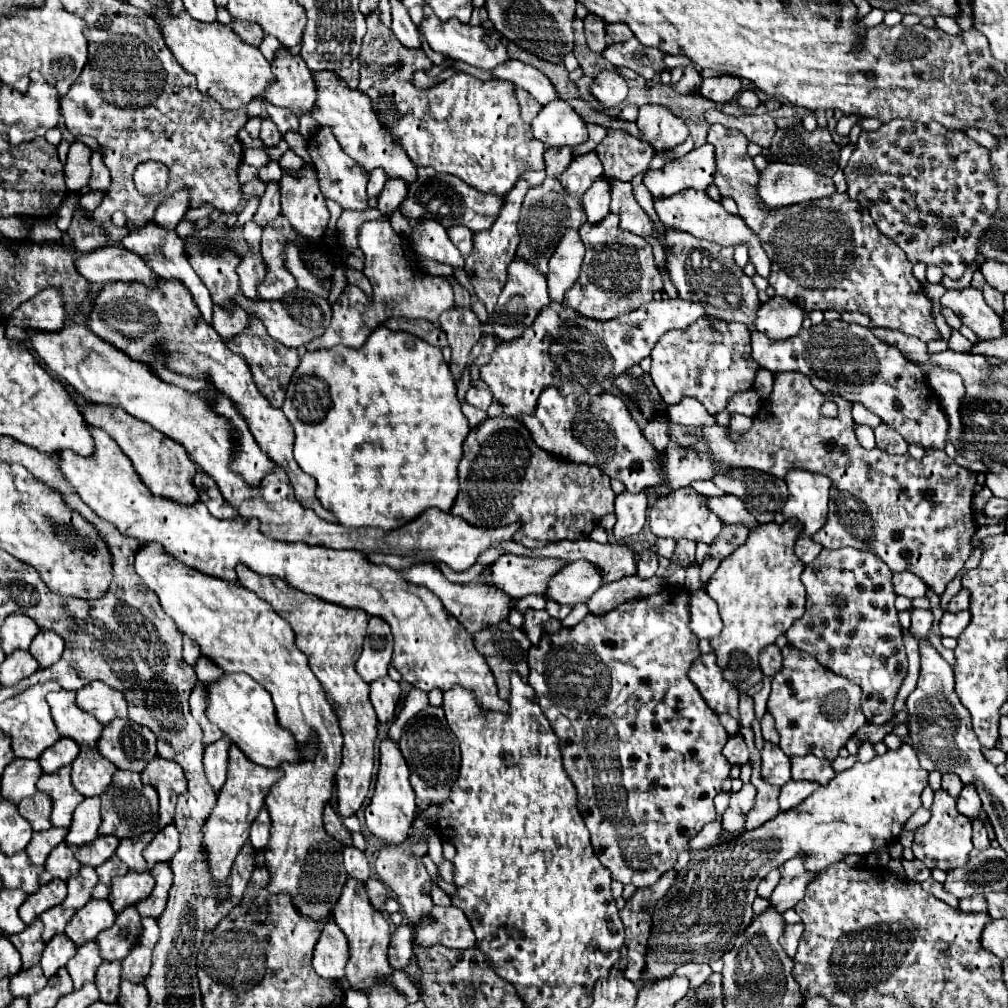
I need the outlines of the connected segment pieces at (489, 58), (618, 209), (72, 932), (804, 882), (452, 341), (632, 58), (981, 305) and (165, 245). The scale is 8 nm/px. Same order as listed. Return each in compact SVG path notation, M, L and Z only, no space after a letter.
M429 15L421 21L419 25L419 31L423 33L425 41L429 43L429 47L435 51L435 53L441 53L445 57L451 57L451 59L459 59L459 61L465 61L473 67L479 67L479 69L493 69L501 63L505 63L509 57L507 57L507 49L503 43L499 43L495 49L491 49L485 39L489 39L485 35L485 29L483 27L471 27L471 25L463 25L459 19L449 19L449 21L439 21L437 15Z
M609 179L611 181L611 213L619 213L619 227L623 227L625 231L631 231L635 235L655 235L653 223L647 217L647 213L641 209L641 205L637 203L635 195L633 195L633 187L631 183L623 183L617 179Z
M91 899L87 905L75 911L71 917L71 923L67 923L65 935L75 943L83 945L87 941L93 941L99 931L107 929L115 921L115 911L111 911L111 905L107 899Z
M801 857L787 861L781 867L781 881L775 887L775 891L769 899L769 905L775 907L775 911L779 911L779 913L785 913L787 909L795 907L795 903L803 899L805 887L809 885L809 881L813 877L815 877L815 873L805 871Z
M453 307L445 311L445 315L437 319L437 323L449 339L449 345L453 351L453 359L449 367L451 367L453 377L459 379L463 367L467 365L469 351L481 337L481 323L477 315L465 307Z
M635 37L625 43L609 45L603 51L603 57L609 59L615 67L629 67L645 79L651 79L667 69L663 63L663 51L657 47L643 47L643 43L639 43Z
M967 287L967 289L949 289L941 297L941 305L949 307L957 317L961 317L961 323L967 325L979 341L997 339L1003 335L1001 317L985 303L983 293Z
M147 223L141 229L131 229L125 237L123 237L123 247L127 251L135 251L139 257L147 259L147 265L151 267L151 271L155 271L155 275L163 277L163 279L179 279L191 293L195 305L199 307L201 315L205 321L211 321L211 309L213 309L213 301L211 295L207 291L207 287L203 285L203 281L199 279L199 275L195 275L193 267L187 263L185 257L185 241L179 239L179 235L175 235L175 231L167 231L163 227L157 227L155 223Z

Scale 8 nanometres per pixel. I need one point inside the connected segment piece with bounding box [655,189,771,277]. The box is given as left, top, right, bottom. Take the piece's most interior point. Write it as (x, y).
(693, 211)

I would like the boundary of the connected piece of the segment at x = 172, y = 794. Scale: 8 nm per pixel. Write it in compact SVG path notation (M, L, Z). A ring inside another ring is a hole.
M155 757L151 763L147 763L145 771L141 773L143 783L151 785L159 793L159 823L157 829L163 829L173 821L175 803L177 797L187 789L187 779L183 775L183 769L167 761L163 757Z

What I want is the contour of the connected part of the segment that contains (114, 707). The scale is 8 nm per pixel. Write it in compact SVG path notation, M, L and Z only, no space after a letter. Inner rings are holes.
M99 681L87 683L87 687L77 691L77 705L91 713L101 725L115 717L127 717L127 701L123 695Z

